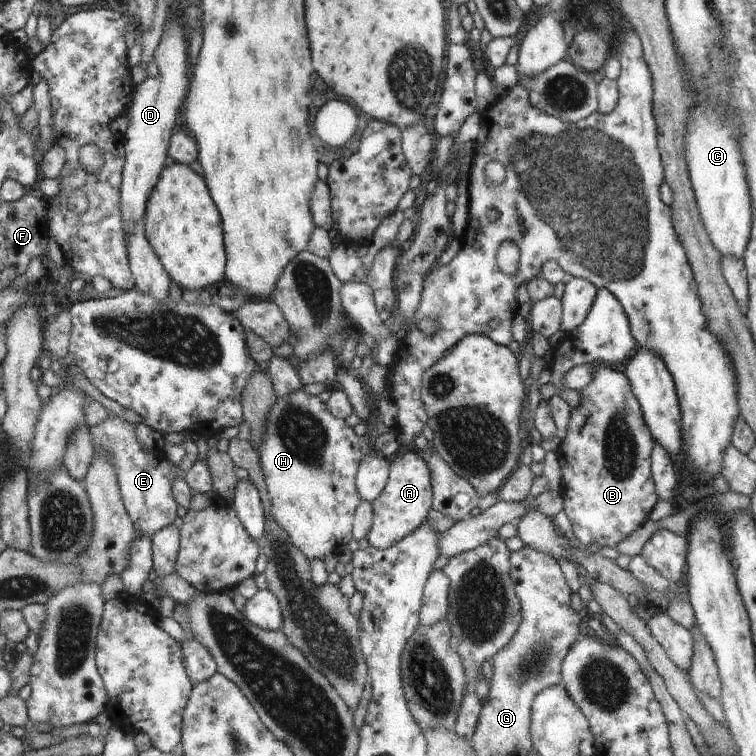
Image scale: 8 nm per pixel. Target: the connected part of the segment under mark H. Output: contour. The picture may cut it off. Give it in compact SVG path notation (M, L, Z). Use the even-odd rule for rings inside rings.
M303 386L294 392L288 393L285 398L277 397L272 403L267 417L265 418L265 425L263 433L261 434L261 441L257 446L257 454L259 456L260 466L264 475L264 482L271 498L271 514L274 520L285 530L288 534L292 544L300 549L309 560L324 559L324 556L333 553L339 553L346 549L346 544L353 538L353 516L356 508L360 504L361 498L358 494L355 485L355 476L362 460L362 453L360 453L360 445L358 444L359 436L354 433L354 429L346 423L344 419L336 418L329 410L328 407L320 401L318 396L306 393Z

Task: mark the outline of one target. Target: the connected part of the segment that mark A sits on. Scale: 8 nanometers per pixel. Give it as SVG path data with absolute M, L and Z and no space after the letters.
M416 451L393 456L389 463L389 477L382 494L373 500L373 521L366 538L377 549L389 549L406 535L413 533L432 509L433 488L427 464Z

